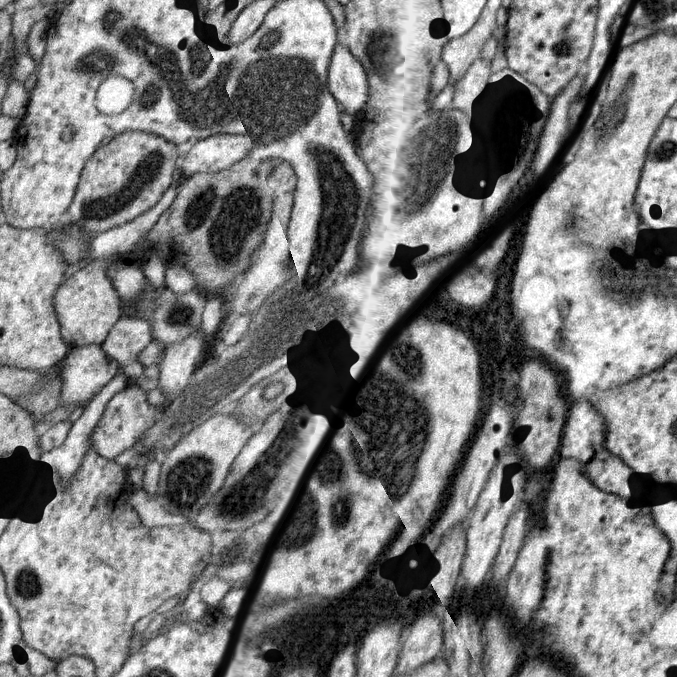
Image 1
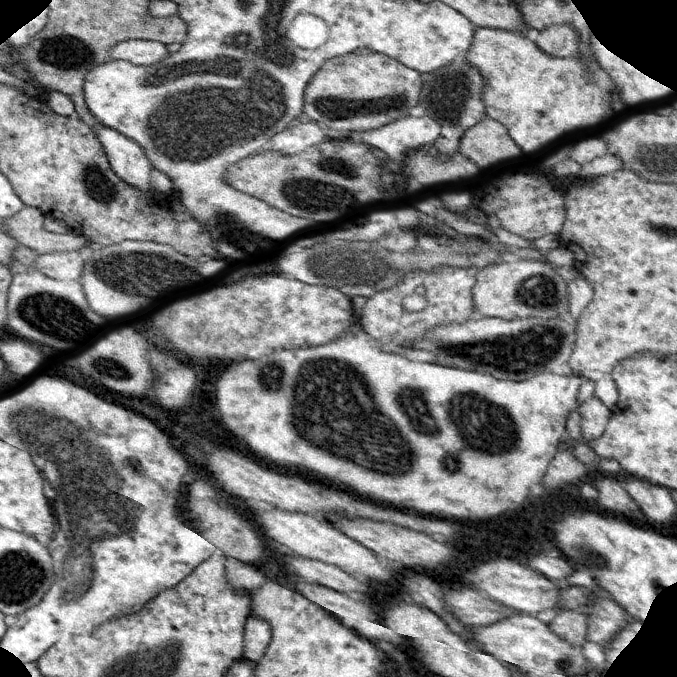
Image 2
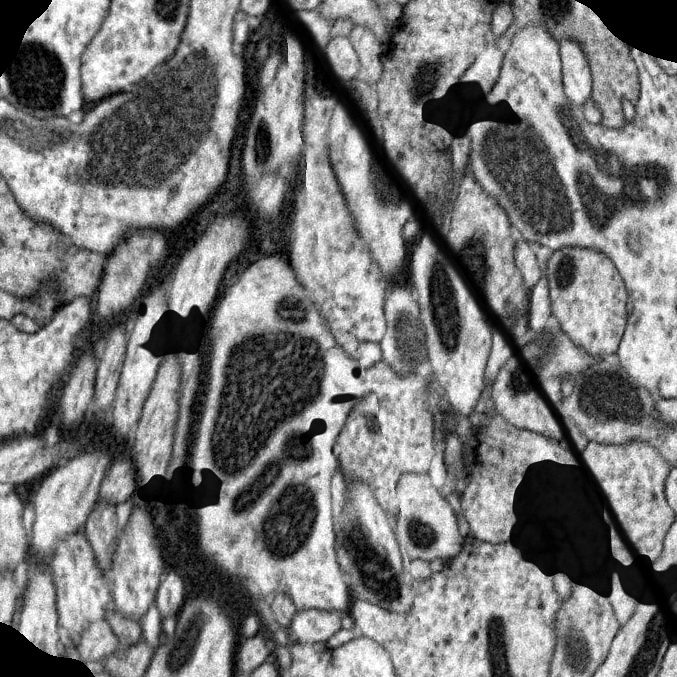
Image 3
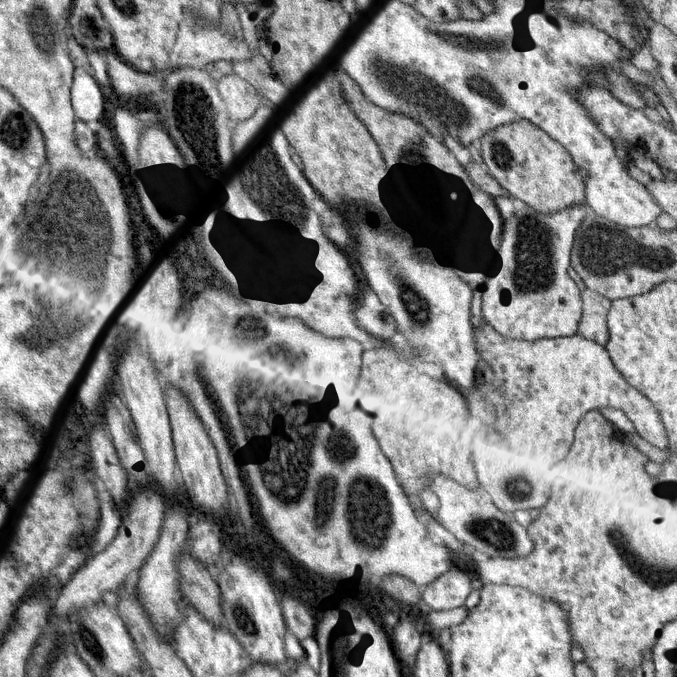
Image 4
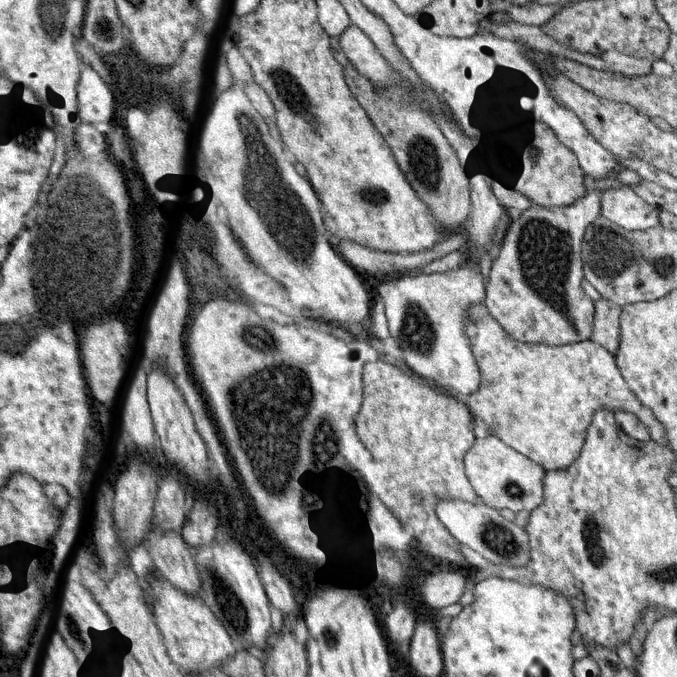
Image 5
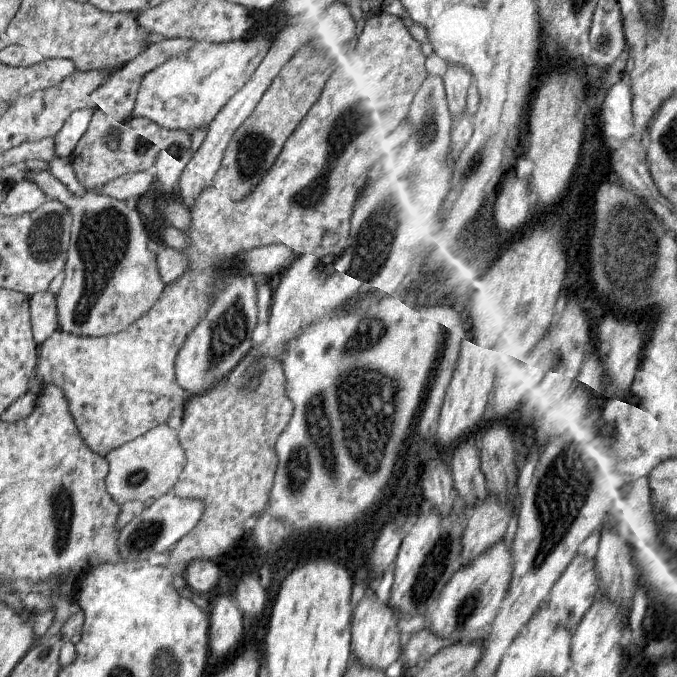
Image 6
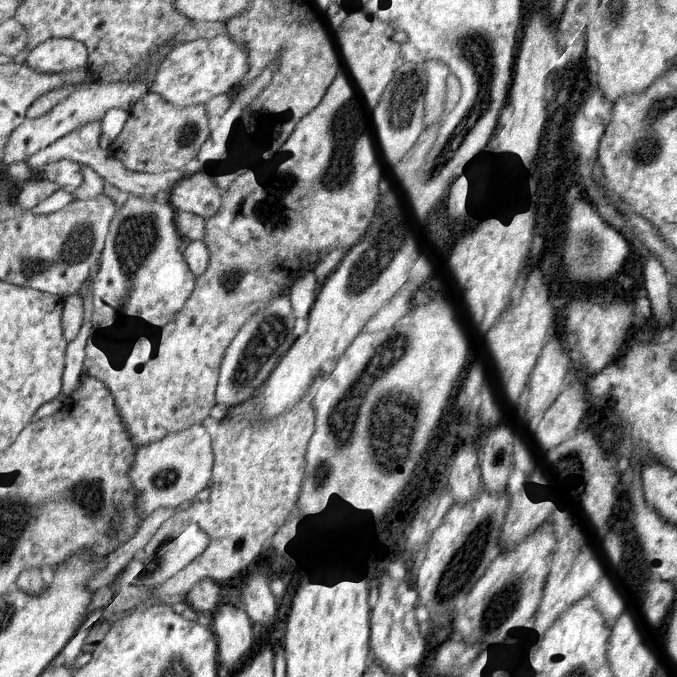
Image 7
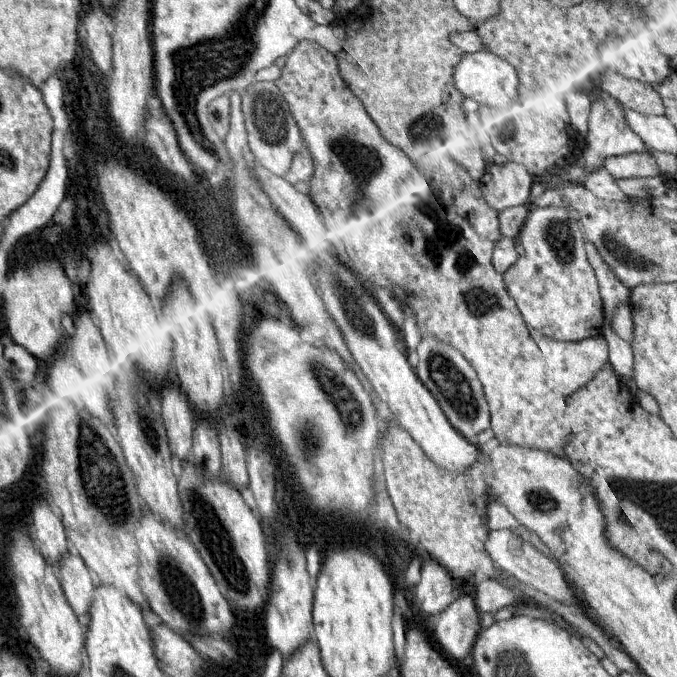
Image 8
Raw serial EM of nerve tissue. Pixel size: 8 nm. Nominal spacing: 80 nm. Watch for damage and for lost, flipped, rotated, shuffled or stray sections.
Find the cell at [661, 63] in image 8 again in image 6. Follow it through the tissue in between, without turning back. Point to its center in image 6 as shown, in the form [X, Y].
[25, 55]

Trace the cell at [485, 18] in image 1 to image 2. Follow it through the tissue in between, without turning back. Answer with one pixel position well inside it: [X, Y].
[28, 228]

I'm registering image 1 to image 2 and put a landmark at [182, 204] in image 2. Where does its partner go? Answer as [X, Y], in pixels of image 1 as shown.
[347, 144]

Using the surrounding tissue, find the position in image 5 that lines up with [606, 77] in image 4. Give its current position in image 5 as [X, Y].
[615, 85]

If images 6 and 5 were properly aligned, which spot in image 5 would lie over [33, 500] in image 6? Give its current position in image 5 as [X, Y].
[623, 513]

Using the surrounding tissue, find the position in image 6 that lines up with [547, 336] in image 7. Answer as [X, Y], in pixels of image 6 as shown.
[593, 329]

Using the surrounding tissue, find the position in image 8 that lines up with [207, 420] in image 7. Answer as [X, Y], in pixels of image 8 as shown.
[499, 443]

